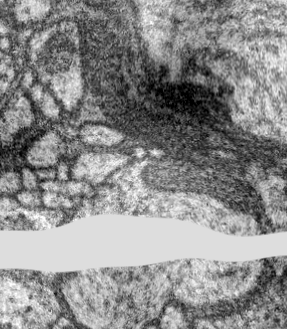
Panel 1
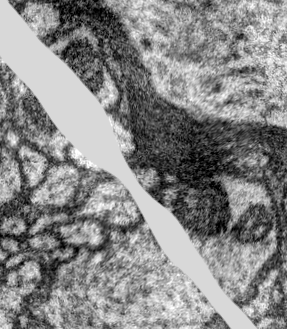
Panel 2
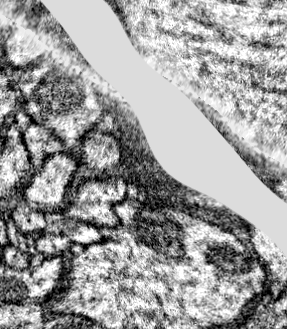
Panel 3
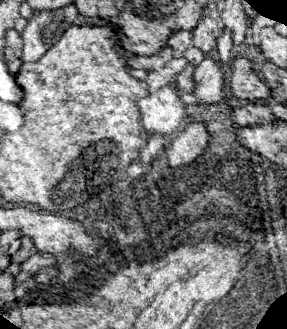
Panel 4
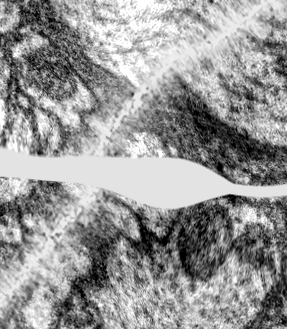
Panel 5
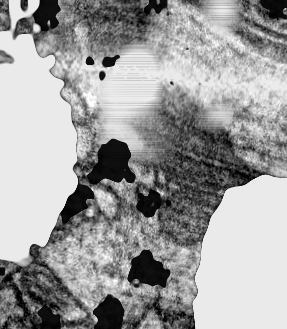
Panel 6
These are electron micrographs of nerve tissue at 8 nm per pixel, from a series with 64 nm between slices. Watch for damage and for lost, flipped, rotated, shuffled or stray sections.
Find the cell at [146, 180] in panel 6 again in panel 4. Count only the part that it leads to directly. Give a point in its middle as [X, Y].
[162, 111]

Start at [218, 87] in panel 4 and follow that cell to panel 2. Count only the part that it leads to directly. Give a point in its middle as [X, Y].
[59, 190]

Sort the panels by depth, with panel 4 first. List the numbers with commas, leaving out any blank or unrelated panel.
4, 1, 6, 3, 2, 5

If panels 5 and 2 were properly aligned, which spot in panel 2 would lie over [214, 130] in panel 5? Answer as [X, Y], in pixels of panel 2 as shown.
[231, 139]

